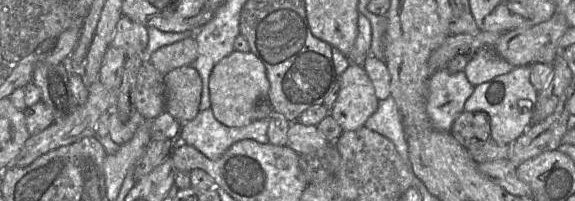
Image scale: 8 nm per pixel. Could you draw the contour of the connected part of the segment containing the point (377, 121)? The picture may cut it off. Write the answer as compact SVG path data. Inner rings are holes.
M392 97L379 101L377 110L367 119L364 126L391 140L402 160L410 165L401 115Z

